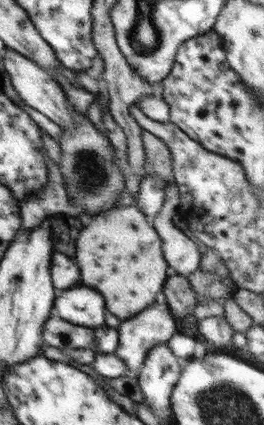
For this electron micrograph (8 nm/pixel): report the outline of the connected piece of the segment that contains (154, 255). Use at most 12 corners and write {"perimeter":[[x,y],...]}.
{"perimeter":[[135,205],[85,217],[81,281],[119,322],[171,272]]}

